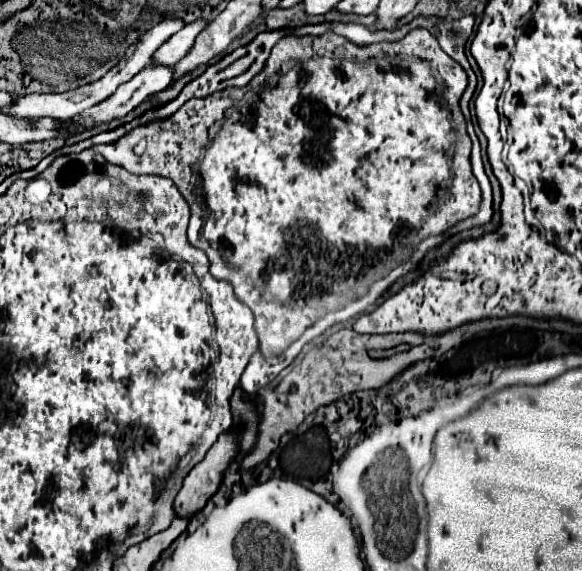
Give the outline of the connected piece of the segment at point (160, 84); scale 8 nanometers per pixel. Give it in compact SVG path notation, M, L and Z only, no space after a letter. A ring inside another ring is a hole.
M149 64L139 74L135 74L135 78L131 78L131 82L119 86L119 90L111 98L87 108L85 112L81 112L65 122L67 124L77 122L77 124L81 124L81 130L89 130L95 124L109 122L113 118L123 118L127 112L131 112L135 106L139 106L145 98L167 88L171 84L171 70L173 70L173 66L167 68L167 66Z

